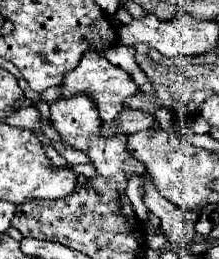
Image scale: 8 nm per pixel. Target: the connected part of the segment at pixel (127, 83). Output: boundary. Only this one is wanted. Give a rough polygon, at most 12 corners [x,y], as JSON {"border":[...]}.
{"border":[[89,50],[65,74],[59,98],[87,94],[103,122],[137,92],[125,70]]}

